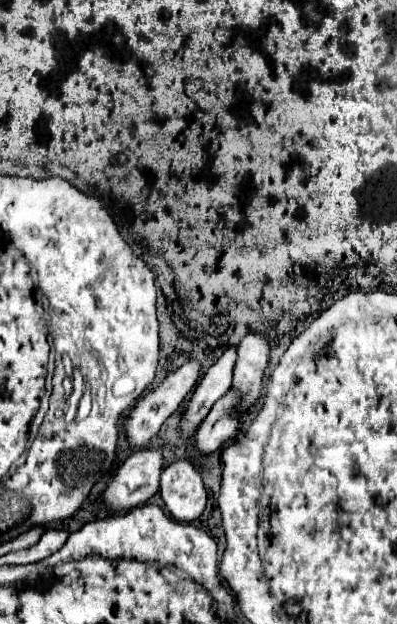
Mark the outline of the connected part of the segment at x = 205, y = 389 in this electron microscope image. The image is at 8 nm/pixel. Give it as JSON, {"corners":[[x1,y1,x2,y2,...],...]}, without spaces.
{"corners":[[229,347,217,363,205,373,201,383,197,385,187,411,183,413,183,419,179,423,179,429,183,433,183,439,189,439,193,431,199,427,199,423,205,419,205,415,211,411,213,403,225,395,227,389,231,389,233,379,233,367,237,359,237,347]]}

